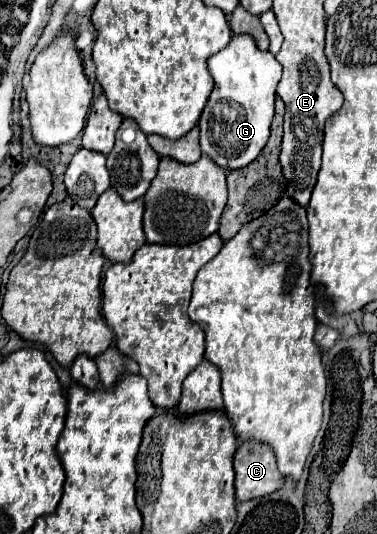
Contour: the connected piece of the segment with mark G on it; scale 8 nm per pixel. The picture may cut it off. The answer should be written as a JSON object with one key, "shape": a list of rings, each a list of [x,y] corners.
{"shape":[[[233,34],[231,42],[207,60],[215,88],[199,118],[201,150],[221,168],[243,168],[265,148],[273,120],[275,88],[281,80],[281,64],[271,52],[261,52],[249,34]]]}

